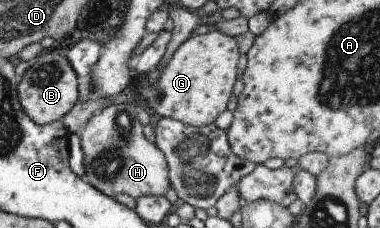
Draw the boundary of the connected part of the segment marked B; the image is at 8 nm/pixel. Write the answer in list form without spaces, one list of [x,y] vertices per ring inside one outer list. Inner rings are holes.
[[[45,52],[43,56],[37,56],[35,62],[25,71],[20,78],[18,92],[22,101],[22,108],[26,114],[39,125],[49,125],[61,121],[65,114],[71,112],[71,108],[80,101],[80,84],[82,79],[78,77],[75,68],[65,56],[57,52]]]

